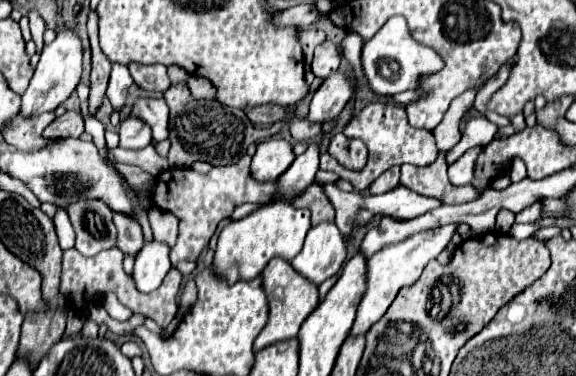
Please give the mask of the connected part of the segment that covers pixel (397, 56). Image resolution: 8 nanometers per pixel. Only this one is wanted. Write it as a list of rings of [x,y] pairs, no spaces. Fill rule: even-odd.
[[[402,16],[390,18],[370,40],[362,46],[362,68],[368,78],[370,88],[378,96],[392,96],[404,90],[414,90],[418,86],[418,80],[422,74],[438,72],[444,66],[442,58],[428,46],[416,44],[410,38],[406,20]]]

